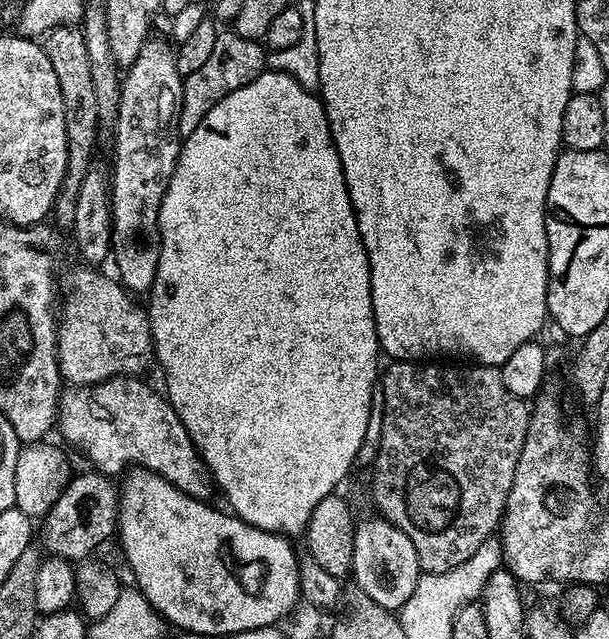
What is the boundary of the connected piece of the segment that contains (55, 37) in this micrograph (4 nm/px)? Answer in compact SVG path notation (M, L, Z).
M60 25L44 34L42 44L54 75L58 75L58 87L62 91L62 107L66 114L66 143L68 144L68 166L62 187L56 196L51 216L64 227L74 223L74 203L78 203L78 189L86 171L93 168L92 151L96 147L96 137L100 133L98 119L98 95L94 95L94 82L90 75L90 58L86 56L86 39L79 28Z

